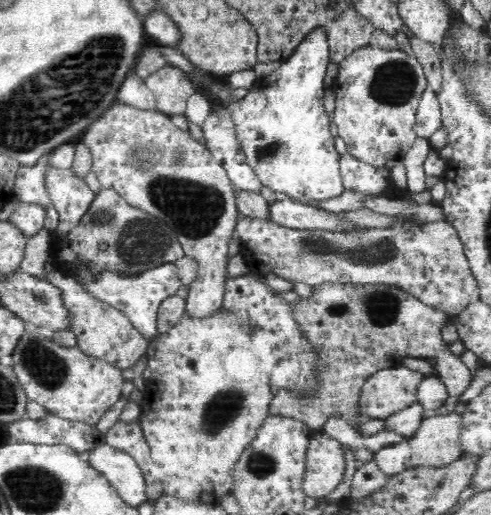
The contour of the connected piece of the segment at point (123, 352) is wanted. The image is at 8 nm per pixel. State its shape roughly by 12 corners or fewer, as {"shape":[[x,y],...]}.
{"shape":[[58,270],[71,331],[87,355],[126,370],[146,355],[144,338],[120,310]]}

